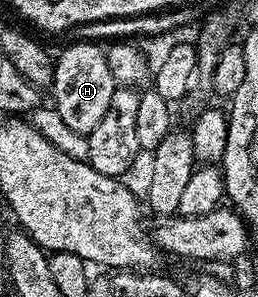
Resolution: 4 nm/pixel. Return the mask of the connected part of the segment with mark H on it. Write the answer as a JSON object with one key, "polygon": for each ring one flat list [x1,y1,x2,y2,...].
{"polygon":[[73,43,56,56,53,64,53,82,51,105,63,117,67,129,86,137,103,121,107,109,111,106,111,93,119,86,111,77,111,65,107,65,106,48,97,43]]}

